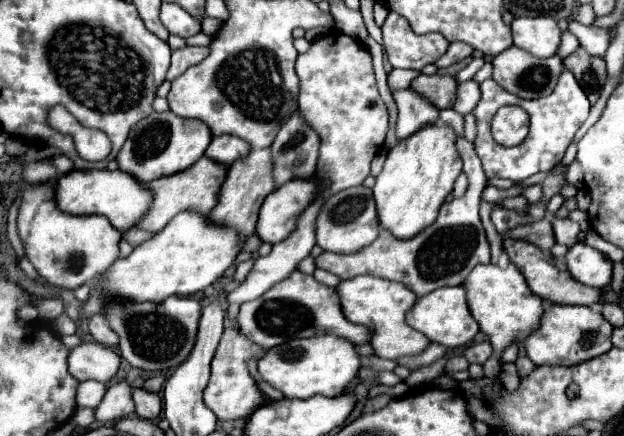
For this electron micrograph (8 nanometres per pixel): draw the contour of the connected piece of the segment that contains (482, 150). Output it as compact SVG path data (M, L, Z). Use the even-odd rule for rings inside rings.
M568 70L562 72L558 86L554 88L554 92L550 96L536 98L536 100L522 100L522 98L506 92L504 88L500 88L494 80L484 80L480 84L480 90L482 90L482 100L474 108L474 116L478 120L478 136L476 136L474 148L476 148L478 158L482 160L482 168L488 178L508 178L508 180L520 182L538 172L552 170L564 158L568 144L572 142L578 128L586 122L588 112L590 112L590 102L586 98L586 92L580 88L576 78ZM508 104L524 106L524 110L530 116L530 132L524 138L524 142L514 148L500 146L492 138L492 132L490 132L490 122L492 122L496 110L502 106L508 106Z

